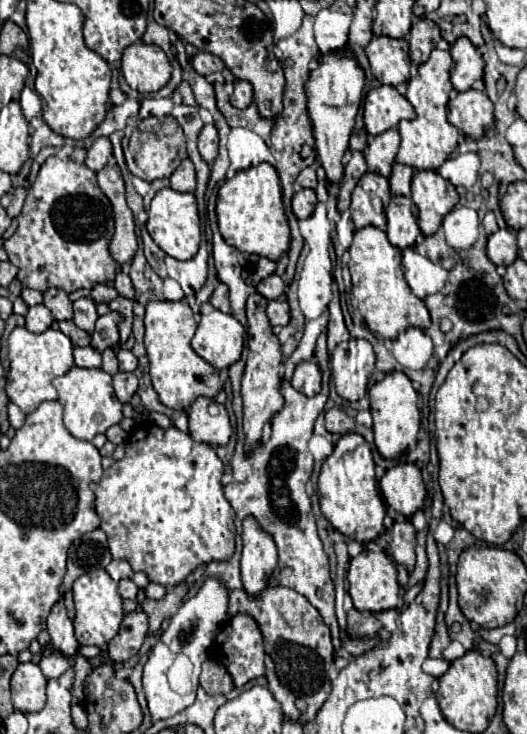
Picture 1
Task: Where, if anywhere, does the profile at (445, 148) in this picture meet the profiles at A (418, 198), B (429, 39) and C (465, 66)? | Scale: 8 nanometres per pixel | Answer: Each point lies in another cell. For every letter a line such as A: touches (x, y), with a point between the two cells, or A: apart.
A: touches (426, 169)
B: touches (426, 59)
C: touches (450, 69)

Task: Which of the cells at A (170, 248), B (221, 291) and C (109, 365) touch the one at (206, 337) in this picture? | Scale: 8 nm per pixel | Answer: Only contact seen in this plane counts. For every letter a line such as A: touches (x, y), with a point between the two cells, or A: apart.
A: apart
B: touches (222, 311)
C: apart

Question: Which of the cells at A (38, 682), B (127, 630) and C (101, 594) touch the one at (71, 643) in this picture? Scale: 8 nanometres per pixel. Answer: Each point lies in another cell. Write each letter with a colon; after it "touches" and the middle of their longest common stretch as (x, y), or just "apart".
A: apart
B: apart
C: touches (74, 633)

